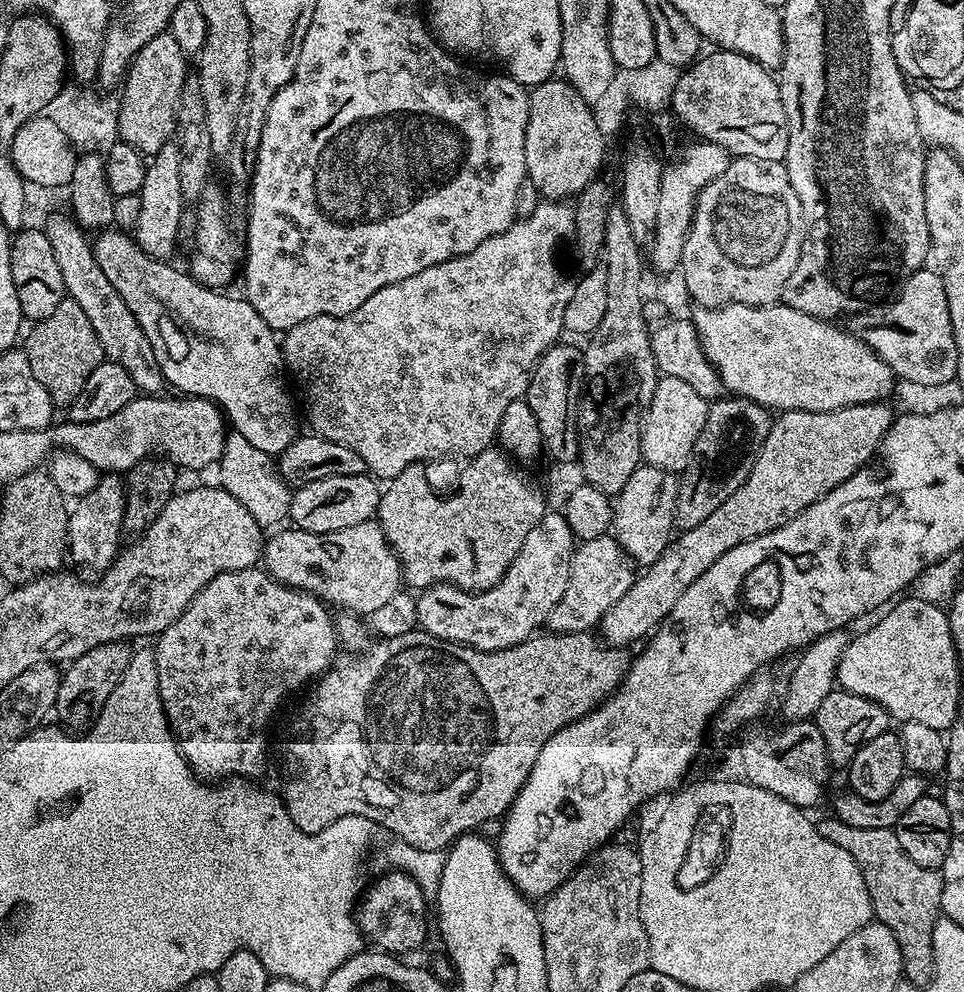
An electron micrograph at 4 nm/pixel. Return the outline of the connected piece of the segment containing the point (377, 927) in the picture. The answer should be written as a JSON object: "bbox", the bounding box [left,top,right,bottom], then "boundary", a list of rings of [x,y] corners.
{"bbox":[358,870,430,954],"boundary":[[[388,870],[372,885],[367,885],[358,904],[358,923],[360,931],[377,949],[389,954],[412,952],[428,936],[430,928],[430,900],[420,889],[412,876],[399,870]]]}

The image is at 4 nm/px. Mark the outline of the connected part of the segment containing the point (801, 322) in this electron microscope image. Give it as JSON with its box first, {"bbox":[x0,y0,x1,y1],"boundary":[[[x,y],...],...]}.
{"bbox":[690,302,898,412],"boundary":[[[783,302],[767,304],[766,306],[746,306],[745,304],[723,304],[720,308],[700,306],[691,313],[690,319],[696,325],[698,338],[702,342],[706,358],[713,364],[716,373],[724,381],[725,389],[743,399],[753,400],[754,403],[761,404],[762,407],[769,410],[779,410],[780,412],[829,412],[846,406],[878,404],[887,401],[889,399],[887,396],[891,394],[892,387],[898,384],[896,373],[892,372],[890,366],[886,362],[882,362],[882,358],[878,358],[878,354],[874,354],[874,350],[870,350],[870,346],[863,344],[857,336],[852,335],[843,327],[840,327],[841,329],[835,328],[837,326],[835,323],[819,320],[810,314],[802,314],[802,310],[794,310]]]}

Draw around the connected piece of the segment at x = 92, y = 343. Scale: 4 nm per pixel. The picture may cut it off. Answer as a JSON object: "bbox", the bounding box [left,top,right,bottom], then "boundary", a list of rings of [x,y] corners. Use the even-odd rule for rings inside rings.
{"bbox":[22,298,105,405],"boundary":[[[65,298],[62,302],[58,302],[58,307],[54,309],[54,314],[50,314],[50,318],[37,320],[31,327],[28,337],[26,337],[27,332],[23,337],[25,340],[24,344],[22,340],[22,351],[30,362],[30,370],[34,370],[34,378],[38,378],[38,382],[42,382],[42,386],[46,386],[46,394],[50,394],[53,405],[72,404],[74,398],[78,398],[78,390],[82,390],[86,378],[90,378],[90,370],[94,370],[94,366],[98,366],[105,359],[102,346],[98,342],[98,334],[94,334],[94,326],[90,326],[86,314],[82,311],[82,306],[78,306],[78,302]]]}

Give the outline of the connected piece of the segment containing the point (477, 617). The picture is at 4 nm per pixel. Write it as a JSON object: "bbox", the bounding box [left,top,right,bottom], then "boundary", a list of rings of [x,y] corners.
{"bbox":[416,511,577,652],"boundary":[[[545,511],[544,516],[538,518],[538,526],[534,526],[534,530],[526,534],[522,550],[518,550],[504,577],[492,588],[485,592],[467,592],[456,584],[435,584],[433,588],[423,589],[416,596],[419,631],[483,652],[506,650],[518,646],[523,640],[532,639],[547,625],[548,615],[552,613],[554,606],[558,606],[558,602],[562,602],[562,594],[566,594],[566,586],[570,583],[570,562],[577,543],[576,535],[570,530],[570,522],[566,522],[563,511]]]}

